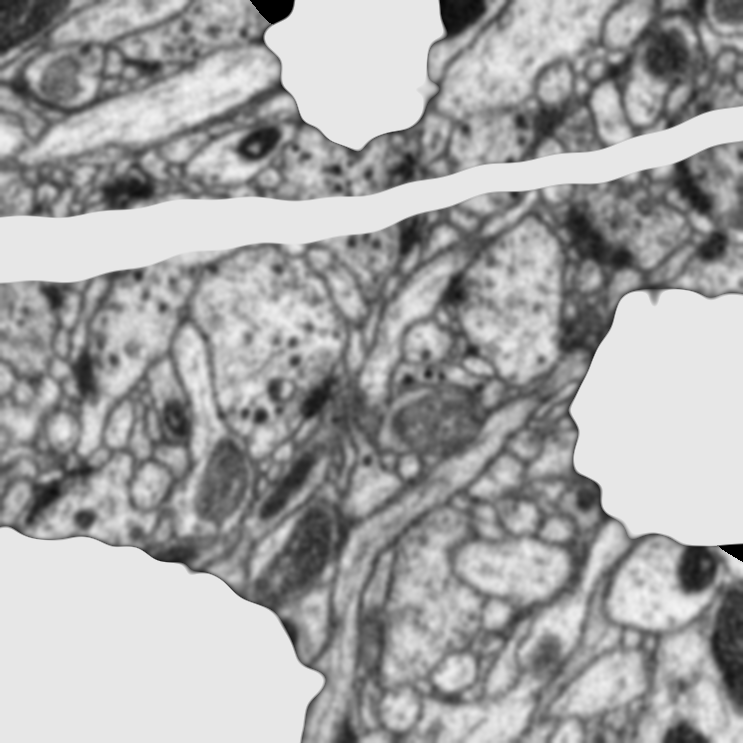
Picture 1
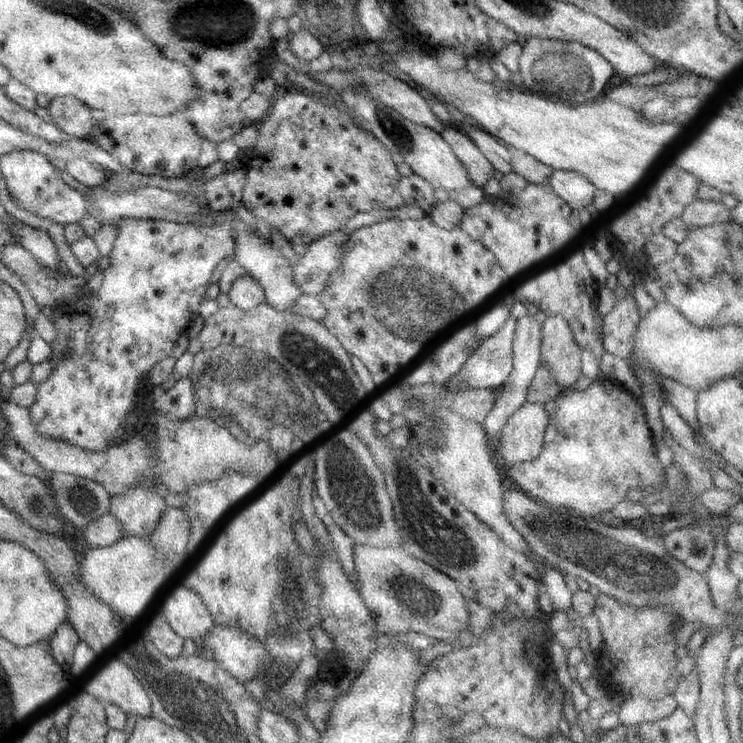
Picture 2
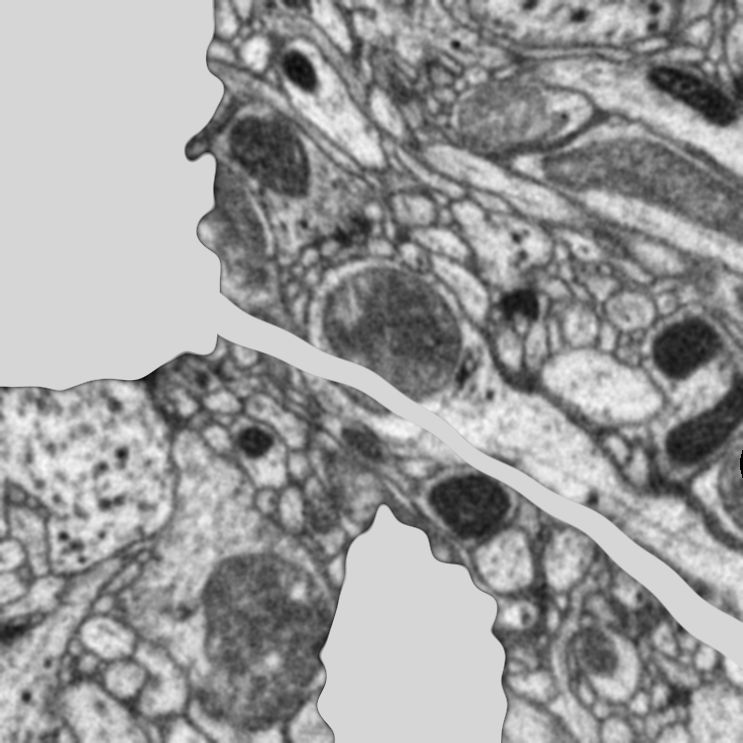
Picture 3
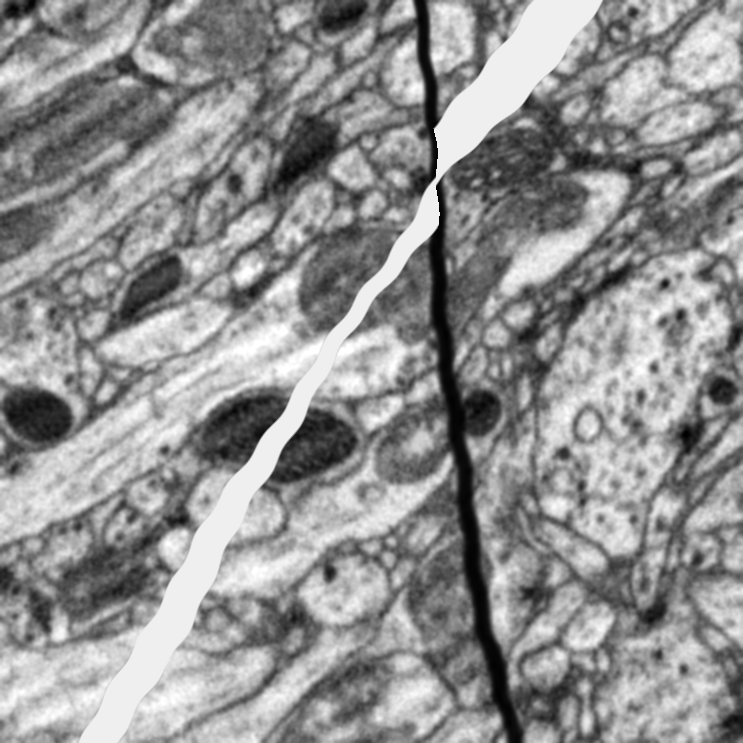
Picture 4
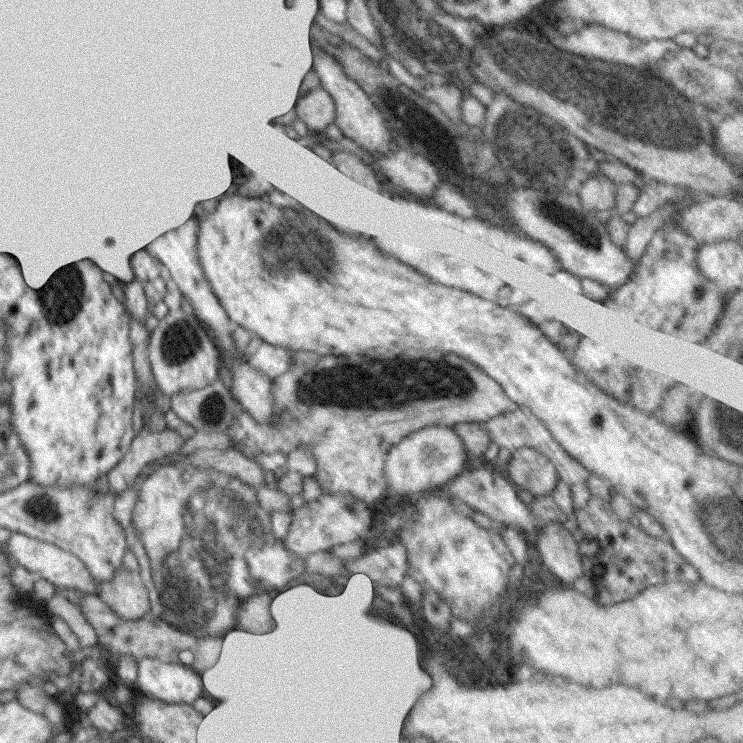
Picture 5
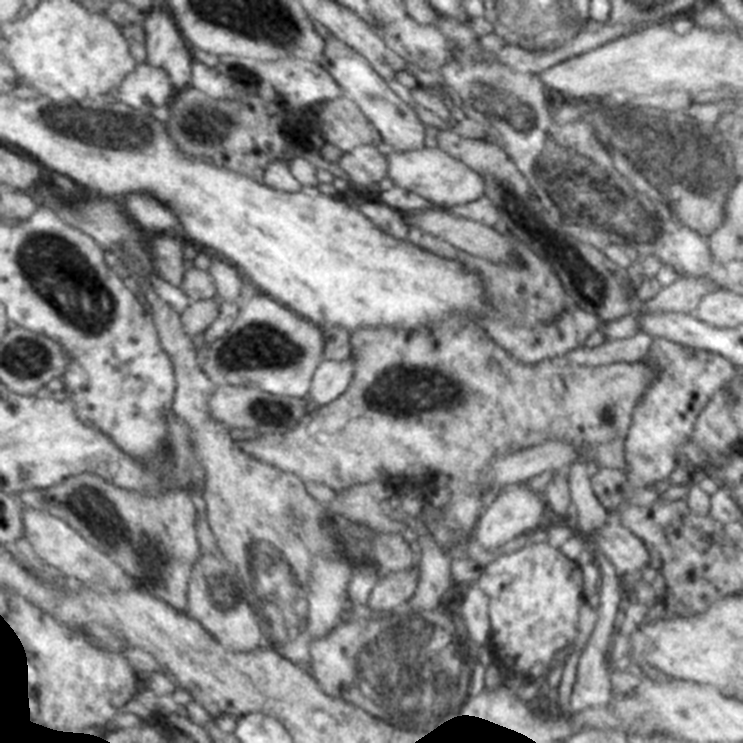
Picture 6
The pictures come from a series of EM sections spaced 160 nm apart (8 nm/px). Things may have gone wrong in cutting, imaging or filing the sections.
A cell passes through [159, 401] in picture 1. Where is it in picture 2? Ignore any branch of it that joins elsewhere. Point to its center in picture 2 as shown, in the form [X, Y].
[490, 366]

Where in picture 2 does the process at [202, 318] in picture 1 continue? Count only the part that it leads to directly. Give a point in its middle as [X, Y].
[423, 311]

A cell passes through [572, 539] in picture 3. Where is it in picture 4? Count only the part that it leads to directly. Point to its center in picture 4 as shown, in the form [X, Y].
[145, 494]

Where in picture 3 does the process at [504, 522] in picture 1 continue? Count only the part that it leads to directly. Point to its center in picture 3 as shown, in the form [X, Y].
[27, 527]

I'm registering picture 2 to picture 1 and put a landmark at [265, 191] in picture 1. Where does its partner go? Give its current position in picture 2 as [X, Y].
[425, 205]

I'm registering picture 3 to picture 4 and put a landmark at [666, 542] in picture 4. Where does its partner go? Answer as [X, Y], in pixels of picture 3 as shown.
[24, 558]

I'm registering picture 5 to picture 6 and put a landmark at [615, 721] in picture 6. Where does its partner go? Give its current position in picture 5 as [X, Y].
[548, 718]

